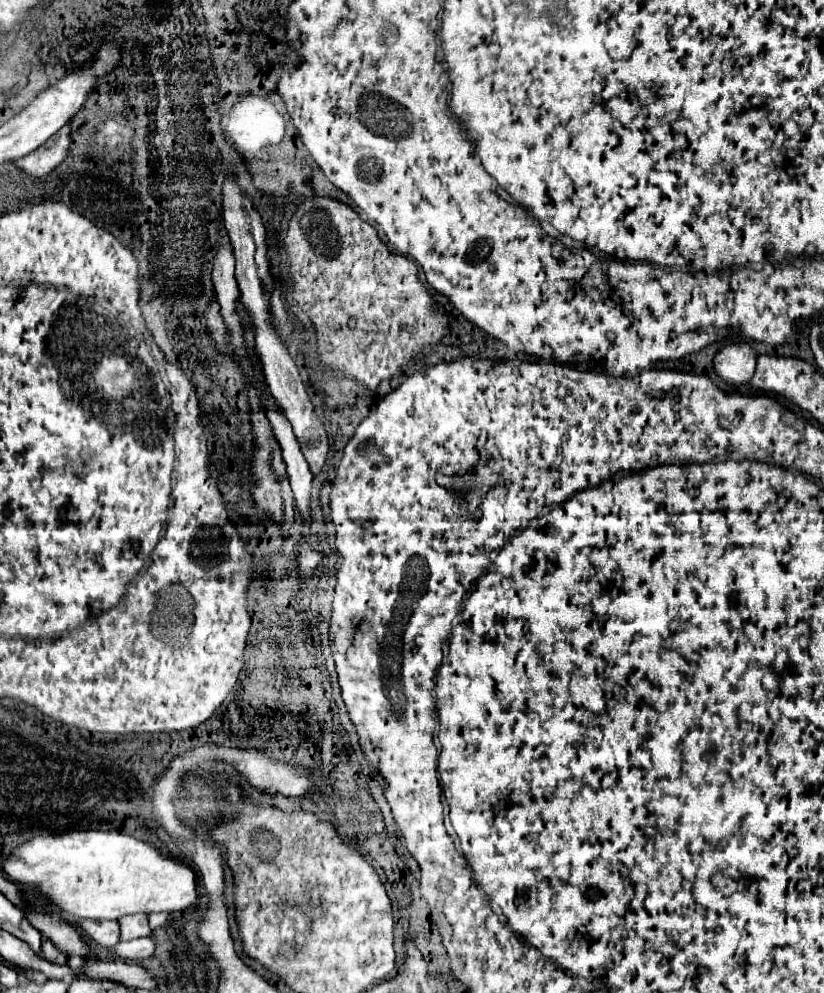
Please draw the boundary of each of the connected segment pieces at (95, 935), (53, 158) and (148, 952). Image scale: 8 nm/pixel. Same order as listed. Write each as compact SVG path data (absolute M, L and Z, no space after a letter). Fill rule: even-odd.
M82 920L78 924L78 930L86 934L92 942L106 948L112 948L120 940L116 920Z
M70 124L62 126L62 130L50 136L38 150L14 160L14 166L32 178L48 176L66 158L68 146L70 146Z
M136 938L136 940L128 940L128 942L118 942L114 946L114 952L122 960L150 958L154 954L154 942L150 938Z

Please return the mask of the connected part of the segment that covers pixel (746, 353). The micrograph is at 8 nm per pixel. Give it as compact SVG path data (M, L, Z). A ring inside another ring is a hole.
M728 344L714 358L714 370L720 380L732 386L750 382L756 366L756 354L748 344Z

